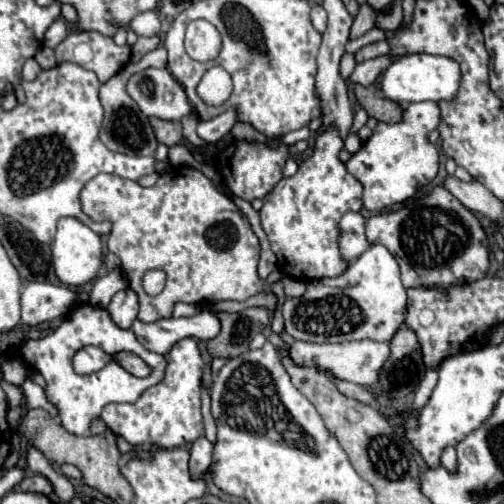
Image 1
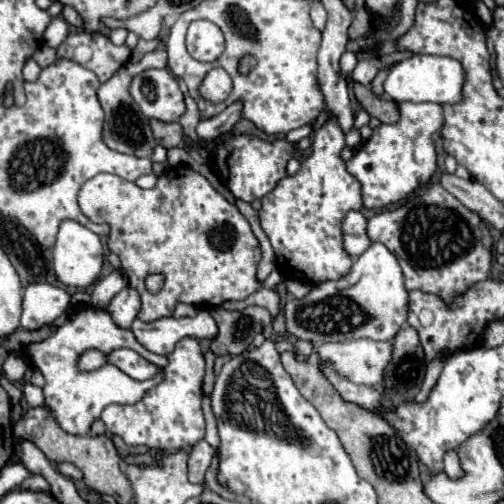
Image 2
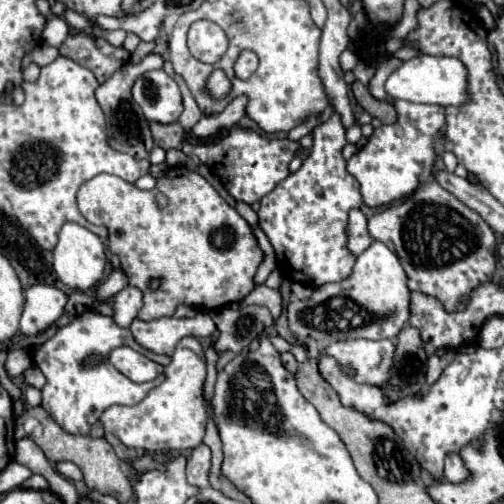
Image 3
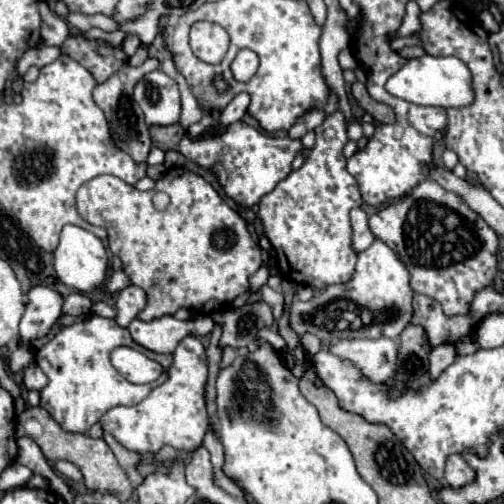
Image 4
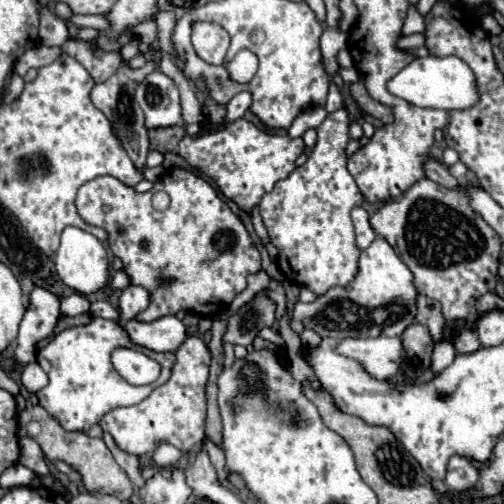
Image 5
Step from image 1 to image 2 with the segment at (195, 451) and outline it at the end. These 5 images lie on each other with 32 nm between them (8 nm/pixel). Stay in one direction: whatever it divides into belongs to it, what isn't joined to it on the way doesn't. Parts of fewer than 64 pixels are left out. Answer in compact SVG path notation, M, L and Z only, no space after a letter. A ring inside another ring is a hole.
M198 442L192 450L190 450L190 458L188 458L188 480L192 484L206 484L204 482L204 474L210 468L210 460L212 460L214 450L210 448L208 442Z

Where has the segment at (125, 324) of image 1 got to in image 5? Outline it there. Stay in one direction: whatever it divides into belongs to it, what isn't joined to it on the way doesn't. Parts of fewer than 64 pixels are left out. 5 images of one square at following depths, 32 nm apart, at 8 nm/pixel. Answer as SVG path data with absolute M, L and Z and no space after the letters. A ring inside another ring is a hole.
M130 284L120 294L120 324L126 324L128 320L136 318L144 308L148 308L150 296L146 288Z

